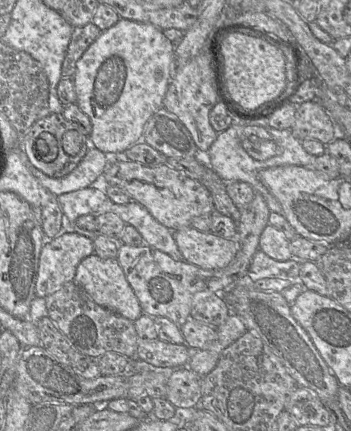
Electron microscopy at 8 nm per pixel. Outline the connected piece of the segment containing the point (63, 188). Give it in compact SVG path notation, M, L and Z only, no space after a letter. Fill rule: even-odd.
M91 147L84 156L84 158L81 160L81 162L78 164L78 166L71 173L62 178L51 178L41 172L39 169L32 166L31 164L29 165L29 169L42 186L44 186L52 194L59 196L64 193L76 191L82 188L89 187L91 185L97 185L99 183L102 183L102 174L105 171L106 167L113 158L118 157L122 156L107 155L106 153L98 150L97 148Z

